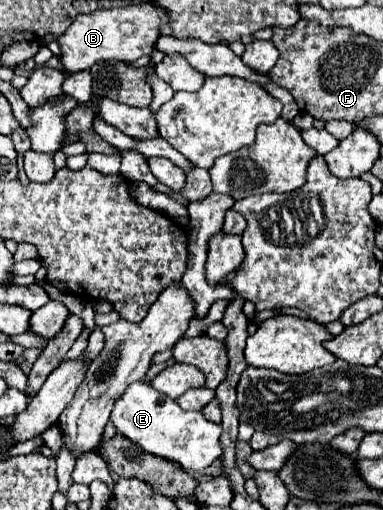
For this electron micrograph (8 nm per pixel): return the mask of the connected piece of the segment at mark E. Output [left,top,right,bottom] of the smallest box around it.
[109,382,221,470]

